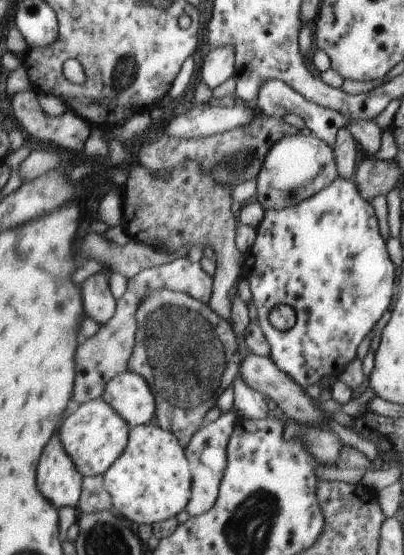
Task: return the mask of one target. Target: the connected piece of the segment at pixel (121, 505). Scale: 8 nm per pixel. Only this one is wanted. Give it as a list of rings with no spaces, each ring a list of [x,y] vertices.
[[[151,421],[130,428],[125,451],[105,471],[103,485],[120,515],[133,523],[152,526],[186,509],[192,495],[190,465],[177,437]]]

